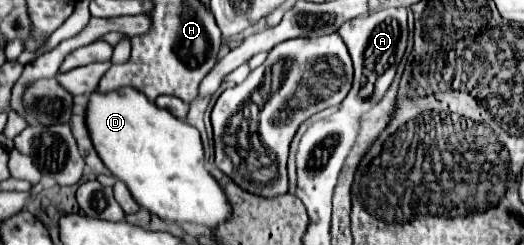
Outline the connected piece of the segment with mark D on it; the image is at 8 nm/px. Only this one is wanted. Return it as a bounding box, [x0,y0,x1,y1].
[87,88,231,228]

